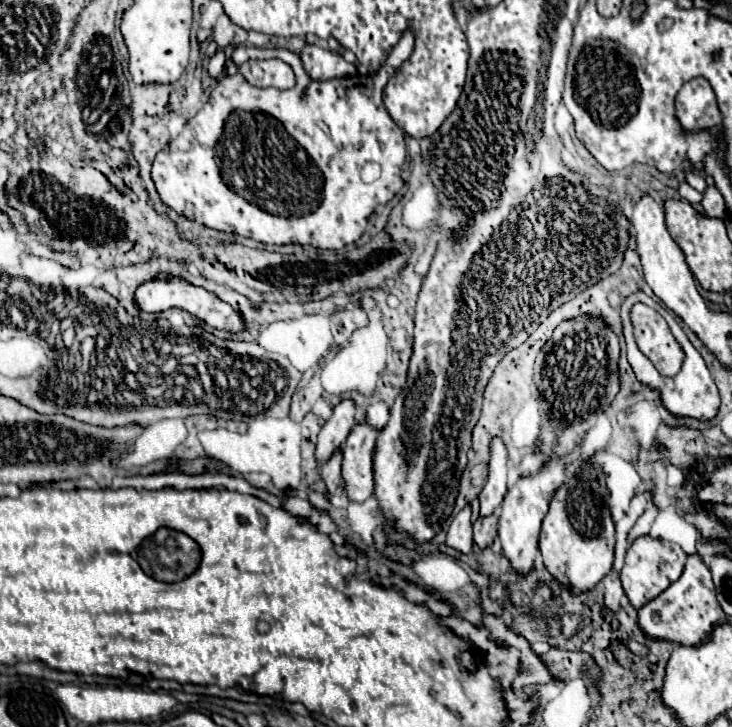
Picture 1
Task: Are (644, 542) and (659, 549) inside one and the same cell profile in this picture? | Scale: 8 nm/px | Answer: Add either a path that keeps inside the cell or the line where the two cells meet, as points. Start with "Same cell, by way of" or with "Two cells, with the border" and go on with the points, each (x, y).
Same cell, by way of (652, 546)

